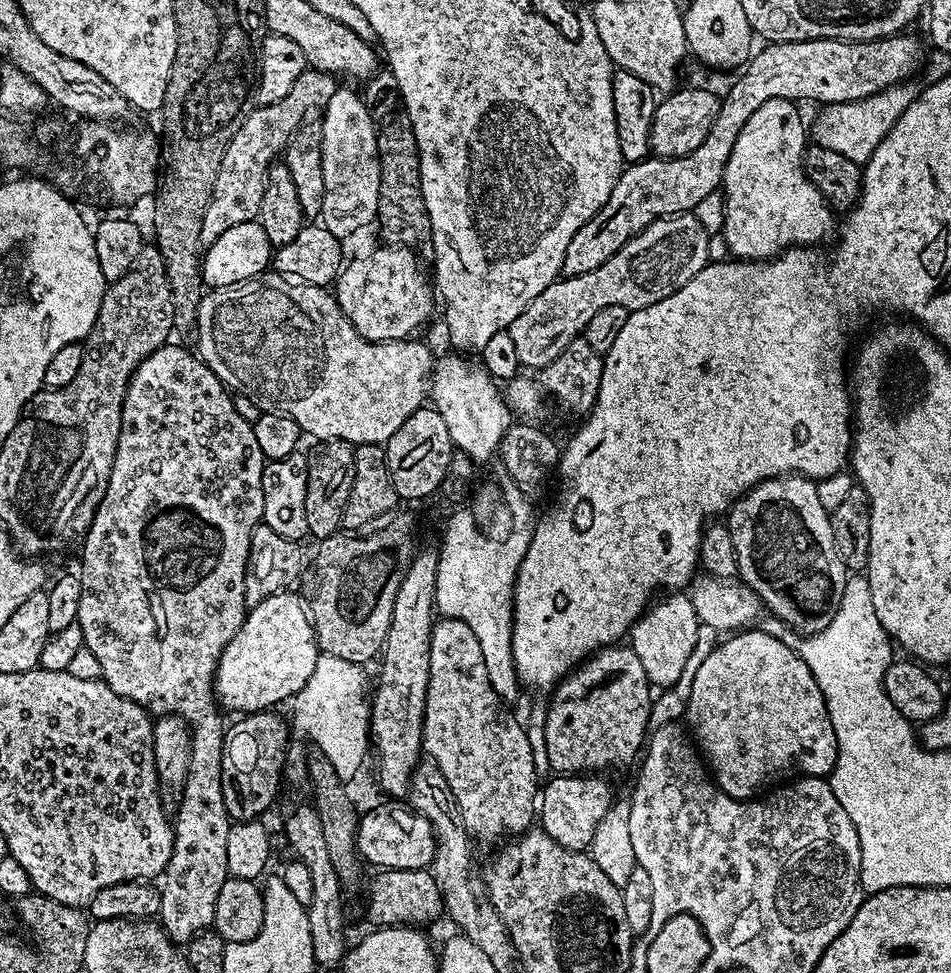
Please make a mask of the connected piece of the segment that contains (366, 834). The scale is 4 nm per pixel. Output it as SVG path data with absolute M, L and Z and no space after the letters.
M384 802L360 816L356 846L361 857L373 864L373 869L418 870L427 869L436 853L436 835L426 817L413 812L400 802Z

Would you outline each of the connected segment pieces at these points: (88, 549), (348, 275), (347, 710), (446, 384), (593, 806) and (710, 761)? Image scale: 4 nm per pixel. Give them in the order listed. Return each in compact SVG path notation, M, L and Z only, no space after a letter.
M176 342L163 344L154 350L142 363L136 367L136 373L130 378L126 398L122 406L122 426L118 434L118 450L114 454L114 466L110 470L110 482L106 486L106 494L98 506L88 527L87 534L82 537L84 553L80 556L80 585L82 586L82 602L78 602L76 623L80 625L84 635L84 647L98 658L98 666L102 666L102 679L122 698L132 700L142 706L153 717L181 716L192 734L192 749L190 764L184 783L184 791L178 797L180 809L174 812L174 846L172 857L162 873L160 888L160 914L158 923L164 933L177 946L187 946L200 932L207 932L215 925L216 907L218 906L218 890L230 878L228 859L226 858L226 838L230 838L233 821L226 814L226 802L222 798L222 754L224 753L224 733L226 720L220 717L221 709L214 691L216 682L216 667L220 661L222 650L234 638L234 634L242 626L246 615L244 591L246 590L246 570L248 556L252 545L252 532L264 519L264 503L262 502L262 474L265 459L262 449L258 447L258 438L254 438L254 430L232 401L233 393L207 368L195 351L181 346Z
M379 246L366 256L352 259L334 282L334 295L358 334L370 341L406 340L432 312L434 288L420 273L417 253L403 246Z
M323 654L317 655L314 674L310 674L306 686L302 686L302 690L297 692L290 701L290 707L292 707L292 716L290 715L291 723L295 725L295 727L297 724L297 726L309 736L309 741L311 741L313 745L316 745L318 750L322 750L322 753L326 754L327 758L330 758L330 763L334 766L335 773L345 782L351 781L351 776L363 766L364 755L366 755L367 752L369 755L370 752L370 684L364 681L364 671L365 669L361 667L361 665L355 664L354 662L346 662L346 658L334 658L333 656L325 656Z
M451 355L439 357L433 363L428 394L433 408L442 415L453 447L480 465L495 457L504 434L514 423L514 413L486 368L470 364L465 357Z
M556 774L548 785L543 785L538 796L538 824L554 842L575 852L592 847L598 824L614 801L612 788L600 774Z
M740 630L719 641L710 658L702 663L695 675L687 720L687 727L710 769L712 779L735 800L759 797L765 790L789 778L831 777L836 765L834 726L830 722L824 695L810 666L802 662L792 644L783 644L781 640L762 630Z

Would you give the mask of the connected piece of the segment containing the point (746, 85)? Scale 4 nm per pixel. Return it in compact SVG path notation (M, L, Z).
M897 34L886 40L795 40L794 42L765 43L760 53L757 51L743 65L740 77L728 88L728 93L723 93L718 110L718 118L714 118L714 126L710 126L710 134L694 150L685 156L669 156L667 158L649 158L641 160L639 164L625 167L620 173L618 182L606 198L606 202L589 218L570 238L570 246L566 246L566 258L562 258L561 273L564 276L577 276L586 274L590 270L598 270L602 262L606 262L631 236L636 236L646 226L650 226L655 220L662 220L666 216L679 216L691 213L696 207L724 183L724 171L726 162L730 162L730 150L734 150L734 142L738 142L738 134L742 134L742 126L750 122L750 114L758 110L768 100L817 100L817 105L841 104L842 102L854 102L870 98L870 94L878 94L886 90L892 84L902 84L905 80L913 79L920 67L926 64L926 52L920 45L916 36L909 34Z

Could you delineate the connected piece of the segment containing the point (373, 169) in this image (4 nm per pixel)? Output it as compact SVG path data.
M344 86L337 87L333 97L320 118L320 133L322 134L322 170L326 187L326 198L320 215L322 226L335 237L346 240L348 236L372 224L375 221L378 208L378 194L381 186L380 158L377 155L376 121L370 116L361 95Z

